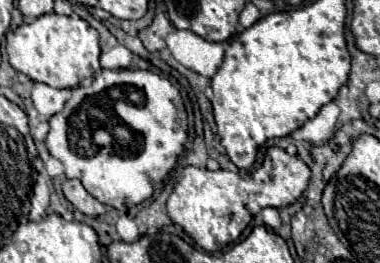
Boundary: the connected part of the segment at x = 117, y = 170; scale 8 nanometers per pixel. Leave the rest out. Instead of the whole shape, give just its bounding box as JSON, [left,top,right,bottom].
[47,70,187,210]

